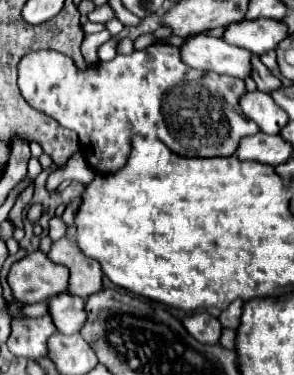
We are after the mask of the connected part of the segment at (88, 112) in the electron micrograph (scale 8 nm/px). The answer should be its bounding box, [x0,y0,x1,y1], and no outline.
[17,45,259,173]

